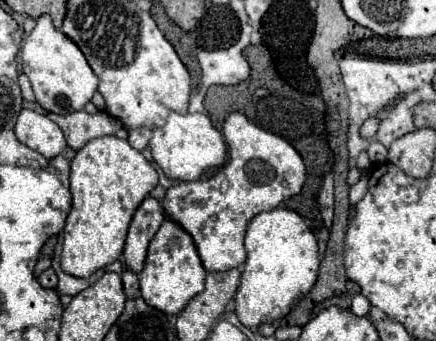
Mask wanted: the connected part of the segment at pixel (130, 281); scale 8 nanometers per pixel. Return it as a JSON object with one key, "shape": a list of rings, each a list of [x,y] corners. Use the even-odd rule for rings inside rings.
{"shape":[[[124,268],[122,272],[122,284],[124,284],[124,292],[128,298],[136,298],[138,294],[138,276],[134,272],[130,272],[130,268]]]}

